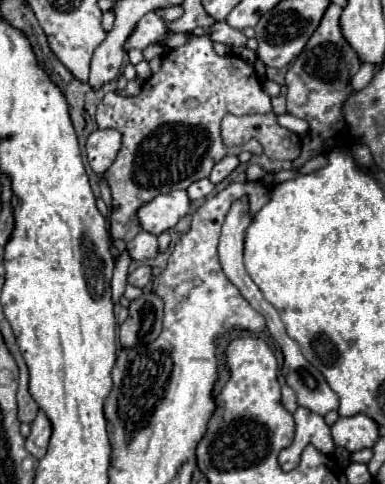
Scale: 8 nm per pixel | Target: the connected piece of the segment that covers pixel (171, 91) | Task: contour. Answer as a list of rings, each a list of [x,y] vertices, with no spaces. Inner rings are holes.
[[[191,35],[189,43],[183,47],[171,49],[163,55],[163,65],[157,73],[153,73],[141,87],[137,97],[123,97],[109,91],[97,107],[97,125],[99,129],[115,129],[123,135],[121,149],[111,167],[99,175],[111,189],[111,235],[115,241],[129,243],[139,231],[137,211],[145,203],[149,203],[159,193],[169,193],[175,189],[187,189],[191,183],[209,177],[213,165],[221,161],[225,155],[239,155],[243,147],[225,147],[219,135],[219,125],[225,113],[237,115],[253,115],[253,113],[271,113],[271,97],[261,87],[255,69],[247,65],[237,55],[219,57],[213,51],[213,43],[203,35]],[[197,101],[197,107],[191,105]]]

